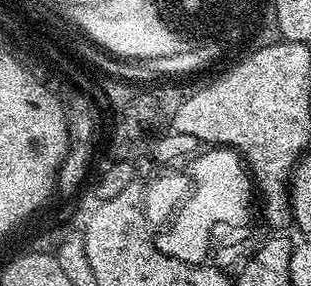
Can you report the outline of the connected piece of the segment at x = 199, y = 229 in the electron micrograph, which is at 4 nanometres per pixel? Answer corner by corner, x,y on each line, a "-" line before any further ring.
229,148
203,149
189,159
185,169
196,178
194,192
186,204
182,204
176,214
166,214
160,222
146,222
146,227
160,252
197,266
205,263
215,248
232,244
249,231
246,229
250,226
252,178
245,161

